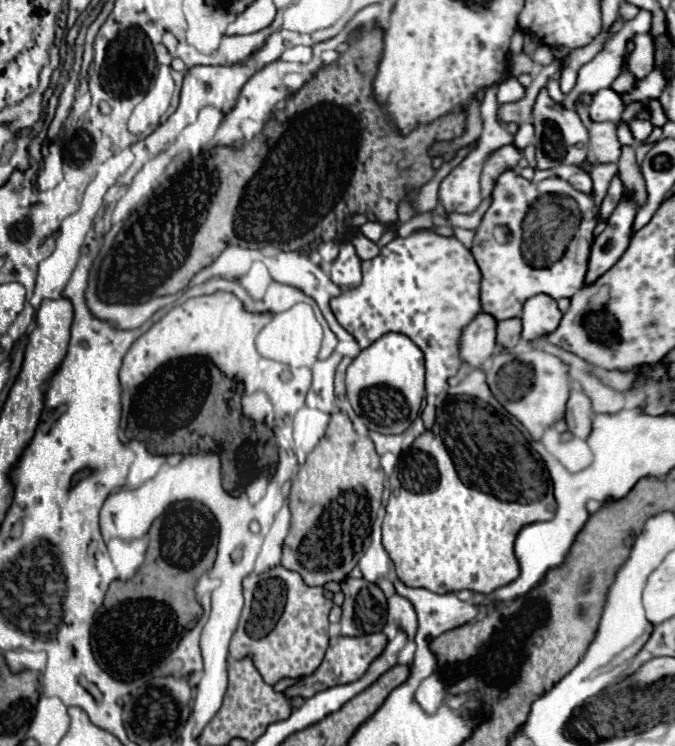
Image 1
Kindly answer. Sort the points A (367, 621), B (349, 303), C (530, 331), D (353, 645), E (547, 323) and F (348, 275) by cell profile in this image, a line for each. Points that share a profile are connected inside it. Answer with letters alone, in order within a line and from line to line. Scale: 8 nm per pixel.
A
B
C E
D
F

